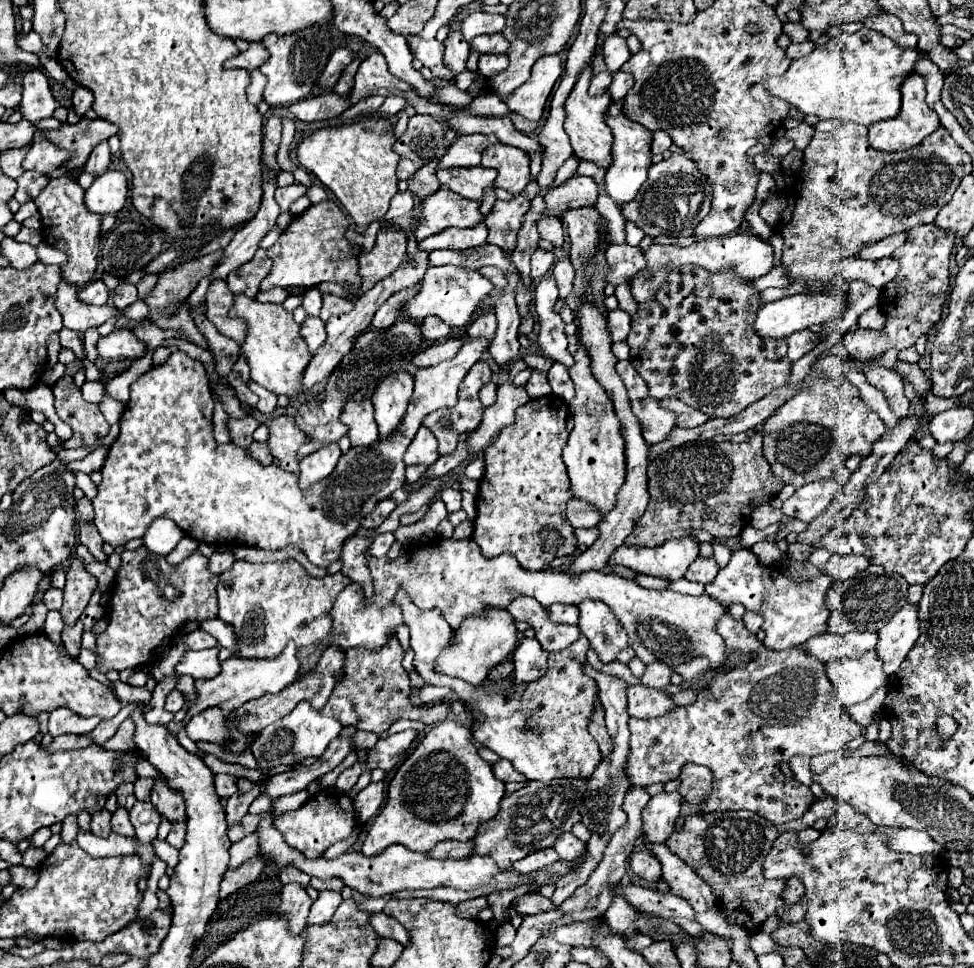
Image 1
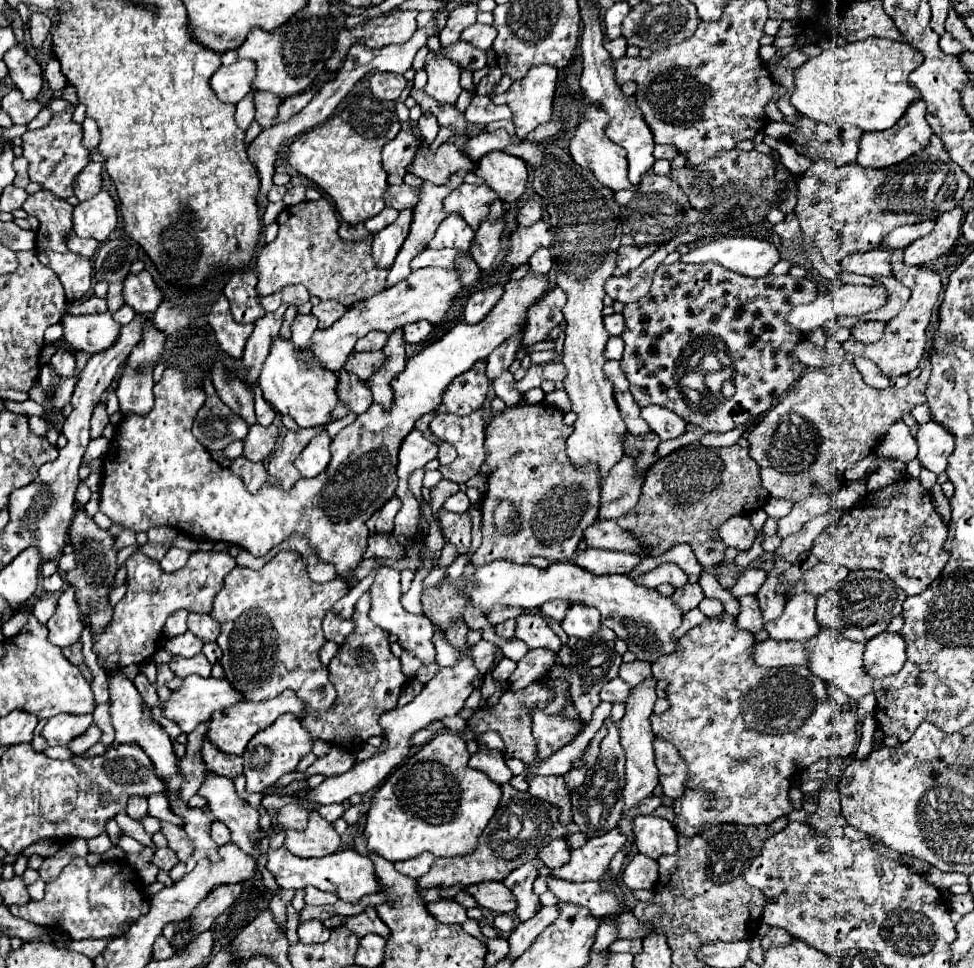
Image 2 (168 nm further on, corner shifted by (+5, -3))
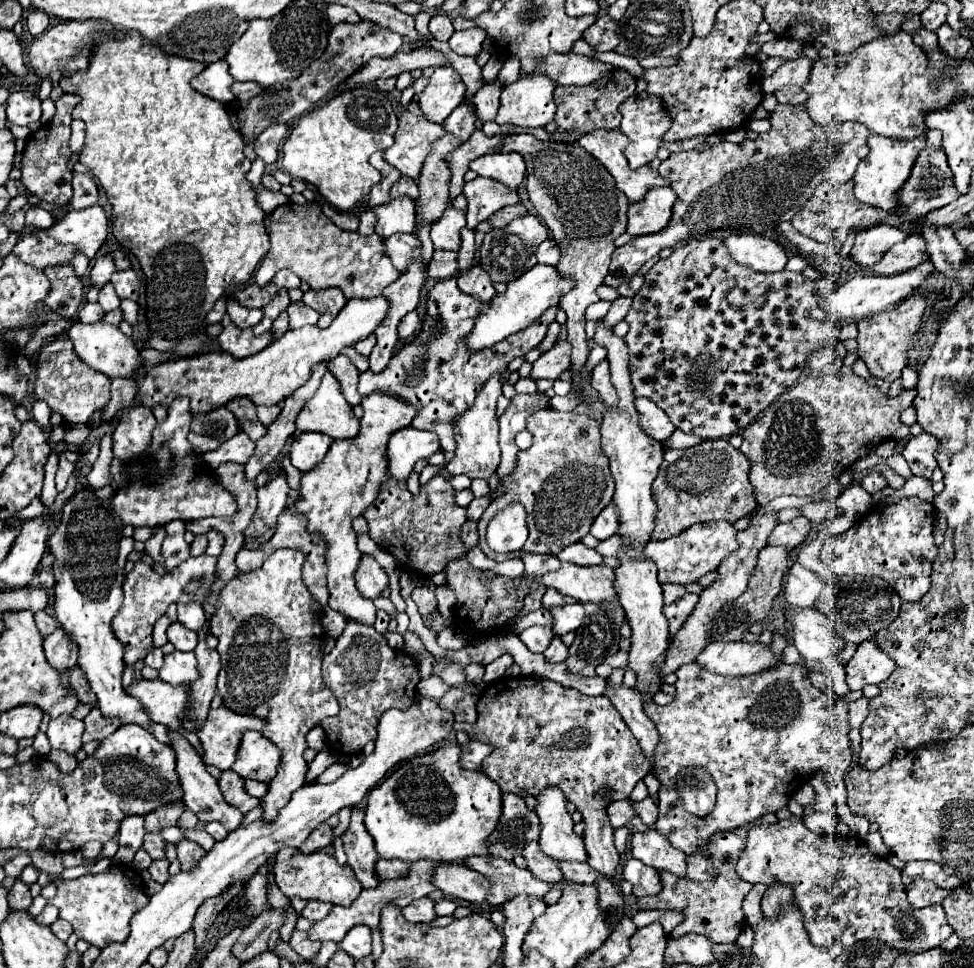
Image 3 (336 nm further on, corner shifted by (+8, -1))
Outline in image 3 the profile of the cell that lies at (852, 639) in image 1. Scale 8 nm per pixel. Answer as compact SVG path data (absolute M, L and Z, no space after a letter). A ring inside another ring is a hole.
M760 641L756 643L710 643L708 649L700 653L696 659L702 663L708 671L714 671L718 675L750 675L760 673L768 667L776 667L782 661L782 655L772 653L772 645L764 645Z

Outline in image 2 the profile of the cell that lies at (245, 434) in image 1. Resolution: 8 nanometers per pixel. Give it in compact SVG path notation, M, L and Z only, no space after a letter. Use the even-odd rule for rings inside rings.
M219 395L207 397L193 421L193 435L207 451L219 451L237 439L245 439L249 425L233 415L233 411L219 399Z

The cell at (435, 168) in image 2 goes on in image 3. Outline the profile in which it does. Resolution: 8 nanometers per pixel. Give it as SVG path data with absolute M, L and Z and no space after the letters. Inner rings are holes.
M412 101L408 109L402 111L398 131L394 133L394 145L386 149L384 159L402 175L418 179L432 143L438 137L444 137L444 125L424 119L414 103L416 101Z

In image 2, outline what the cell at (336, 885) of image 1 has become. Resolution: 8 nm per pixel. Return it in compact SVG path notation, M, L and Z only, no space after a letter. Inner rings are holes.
M307 887L305 889L305 903L307 905L333 905L333 903L337 903L337 895L319 891L315 887Z

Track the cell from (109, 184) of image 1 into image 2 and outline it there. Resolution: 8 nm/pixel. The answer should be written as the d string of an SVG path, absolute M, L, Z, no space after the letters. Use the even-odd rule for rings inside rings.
M107 191L93 199L79 203L73 209L73 233L77 237L91 237L103 243L117 225L117 207Z

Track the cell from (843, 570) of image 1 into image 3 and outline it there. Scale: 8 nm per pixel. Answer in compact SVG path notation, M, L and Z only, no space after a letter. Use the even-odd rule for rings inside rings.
M794 563L786 577L784 599L794 607L812 607L822 589L826 587L828 583L820 575L802 567L800 563Z

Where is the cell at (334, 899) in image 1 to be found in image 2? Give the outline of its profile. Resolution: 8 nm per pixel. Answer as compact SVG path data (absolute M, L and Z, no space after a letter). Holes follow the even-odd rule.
M307 921L297 927L297 935L299 935L301 943L315 945L315 943L325 943L329 939L331 931L325 929L321 921Z

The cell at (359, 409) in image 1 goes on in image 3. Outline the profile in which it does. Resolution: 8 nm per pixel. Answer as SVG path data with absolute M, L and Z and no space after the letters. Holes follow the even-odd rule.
M338 355L334 357L330 363L328 363L328 371L340 381L342 385L342 391L344 391L344 397L346 401L350 403L350 407L356 407L360 405L360 399L362 395L358 393L356 385L358 385L358 369L352 365L352 361L344 355Z

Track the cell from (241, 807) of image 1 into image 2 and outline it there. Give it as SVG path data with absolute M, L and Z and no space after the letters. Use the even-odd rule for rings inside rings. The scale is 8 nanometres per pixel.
M281 715L271 727L259 731L247 745L243 753L245 761L245 777L247 777L247 791L261 793L265 787L273 785L281 775L295 771L297 763L303 755L311 751L311 735L307 729L301 727L301 721L295 715Z

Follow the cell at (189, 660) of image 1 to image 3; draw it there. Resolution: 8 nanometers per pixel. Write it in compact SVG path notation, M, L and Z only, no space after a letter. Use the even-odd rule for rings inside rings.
M172 651L164 657L164 667L158 671L160 679L170 685L192 685L198 679L194 651Z

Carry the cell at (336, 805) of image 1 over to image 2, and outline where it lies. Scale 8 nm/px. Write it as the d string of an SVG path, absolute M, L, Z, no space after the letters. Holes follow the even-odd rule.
M311 813L307 831L287 831L285 847L297 857L325 857L339 849L341 837L319 813Z

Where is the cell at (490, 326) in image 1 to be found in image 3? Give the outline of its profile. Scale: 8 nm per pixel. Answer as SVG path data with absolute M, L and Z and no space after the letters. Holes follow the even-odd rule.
M480 265L472 267L470 271L460 273L458 275L458 287L462 293L468 293L468 295L476 297L478 301L486 301L486 303L496 295L488 273Z

